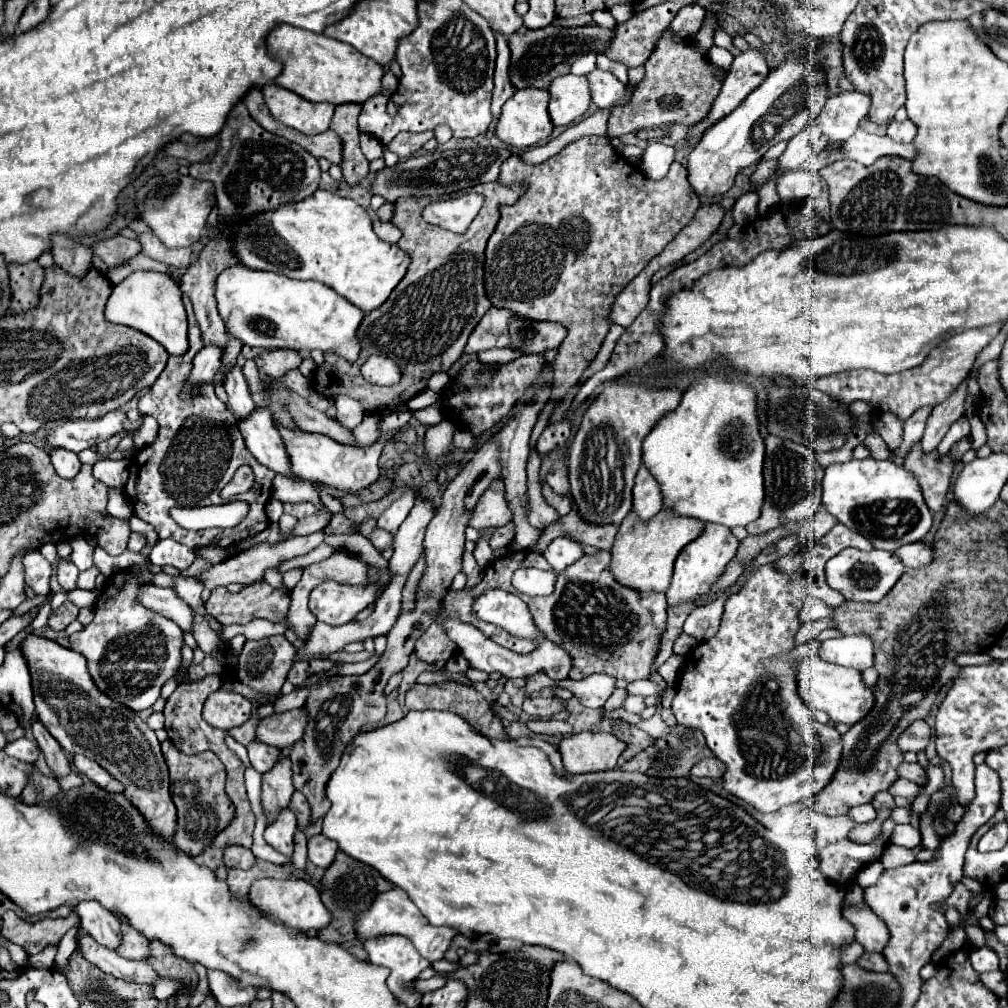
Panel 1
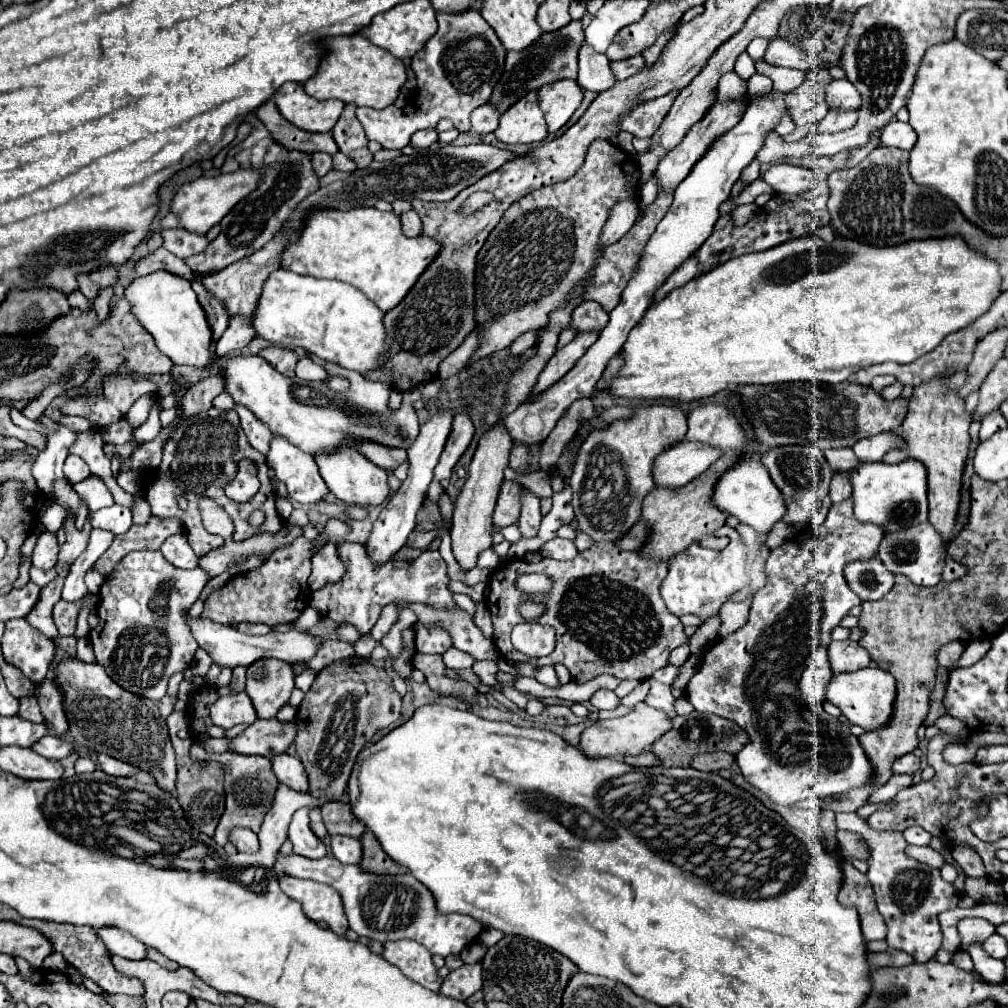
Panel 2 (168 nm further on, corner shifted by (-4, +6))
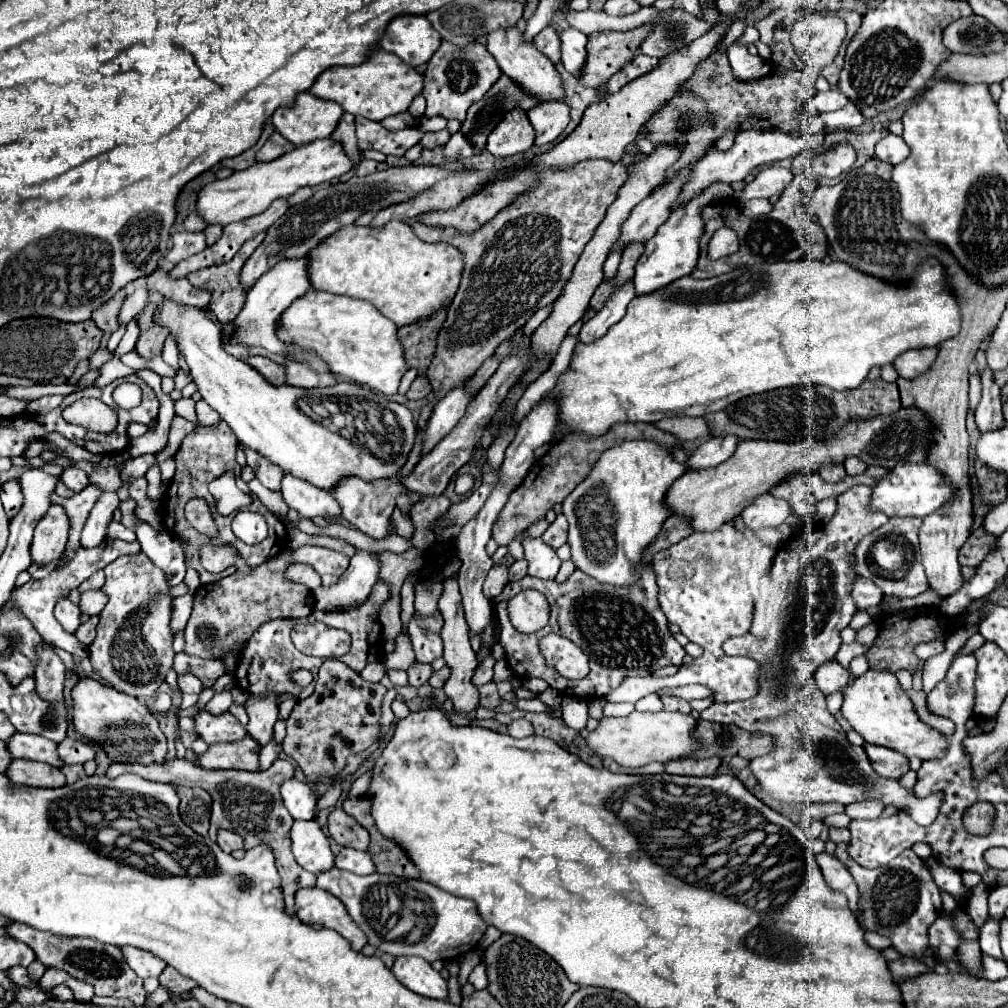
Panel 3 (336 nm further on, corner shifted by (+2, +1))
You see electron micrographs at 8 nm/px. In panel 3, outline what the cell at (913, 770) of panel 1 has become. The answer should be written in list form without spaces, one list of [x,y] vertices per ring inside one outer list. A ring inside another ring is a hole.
[[[865,743],[865,751],[867,751],[869,761],[871,761],[873,769],[877,771],[877,775],[881,775],[885,779],[899,779],[901,775],[905,775],[909,771],[909,759],[903,757],[901,753],[895,753],[887,747],[869,745],[869,743]]]

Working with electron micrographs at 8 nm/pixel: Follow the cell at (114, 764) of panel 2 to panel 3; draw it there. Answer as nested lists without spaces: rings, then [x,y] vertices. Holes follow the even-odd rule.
[[[175,757],[173,761],[165,761],[163,765],[125,765],[125,763],[111,763],[109,769],[107,769],[107,777],[119,777],[123,773],[135,773],[143,779],[149,779],[149,781],[157,781],[157,783],[171,783],[171,785],[185,785],[185,787],[201,787],[205,789],[211,797],[213,797],[213,813],[211,813],[211,829],[209,829],[209,839],[215,841],[215,835],[219,829],[229,829],[241,837],[245,837],[247,841],[247,849],[255,847],[255,845],[269,845],[277,857],[277,869],[279,869],[279,875],[281,875],[281,889],[283,889],[283,895],[285,895],[285,909],[289,915],[293,915],[293,893],[301,887],[313,887],[315,885],[315,875],[305,871],[293,857],[291,853],[291,841],[289,841],[289,829],[291,829],[291,823],[293,823],[293,817],[287,813],[285,805],[283,805],[283,799],[279,795],[279,785],[287,779],[287,777],[293,777],[293,765],[287,761],[287,759],[275,759],[273,765],[265,771],[225,771],[225,769],[199,769],[197,763],[189,761],[189,759],[179,759]]]

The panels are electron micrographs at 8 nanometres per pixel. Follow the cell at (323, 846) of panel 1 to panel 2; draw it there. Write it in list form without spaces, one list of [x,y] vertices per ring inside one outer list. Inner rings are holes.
[[[333,836],[331,852],[341,864],[359,864],[363,858],[361,842],[357,838],[349,838],[349,836]]]

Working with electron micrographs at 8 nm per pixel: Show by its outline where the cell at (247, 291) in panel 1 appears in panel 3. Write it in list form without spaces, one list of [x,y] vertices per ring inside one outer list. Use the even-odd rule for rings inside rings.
[[[309,289],[279,315],[275,333],[285,343],[313,351],[331,367],[333,375],[347,377],[359,385],[369,385],[383,395],[395,395],[399,381],[407,371],[397,339],[397,325],[363,299]]]

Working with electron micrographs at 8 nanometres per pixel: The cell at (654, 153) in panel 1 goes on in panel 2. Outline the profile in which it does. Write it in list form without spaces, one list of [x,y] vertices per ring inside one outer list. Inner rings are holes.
[[[651,178],[640,192],[639,208],[641,214],[644,213],[645,208],[649,206],[649,204],[655,202],[655,198],[657,198],[657,186],[655,186],[655,178]]]

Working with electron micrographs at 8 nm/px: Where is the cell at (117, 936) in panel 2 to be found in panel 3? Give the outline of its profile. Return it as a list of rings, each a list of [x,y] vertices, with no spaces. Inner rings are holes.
[[[121,947],[123,949],[123,959],[127,965],[139,975],[139,977],[159,977],[161,971],[165,969],[165,961],[159,957],[151,955],[149,951],[135,949],[135,947]]]

